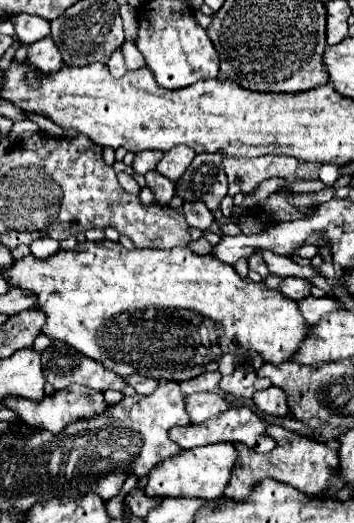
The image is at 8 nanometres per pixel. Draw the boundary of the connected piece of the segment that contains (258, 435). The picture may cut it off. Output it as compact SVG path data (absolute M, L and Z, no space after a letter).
M248 406L230 408L228 412L222 412L220 416L206 420L204 424L190 424L186 428L172 428L170 436L172 436L172 442L180 444L180 448L184 448L184 450L196 448L196 446L206 446L206 444L216 444L216 442L240 442L258 454L268 454L270 450L276 448L276 442L272 438L268 438L268 434L266 434L266 422L262 420L262 416L258 412L250 410Z

